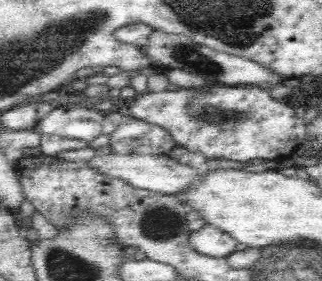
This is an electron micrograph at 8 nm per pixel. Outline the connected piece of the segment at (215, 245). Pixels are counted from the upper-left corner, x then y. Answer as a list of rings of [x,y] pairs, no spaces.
[[[206,224],[200,230],[191,232],[188,236],[188,243],[194,251],[214,258],[226,258],[235,251],[237,244],[229,234]]]

